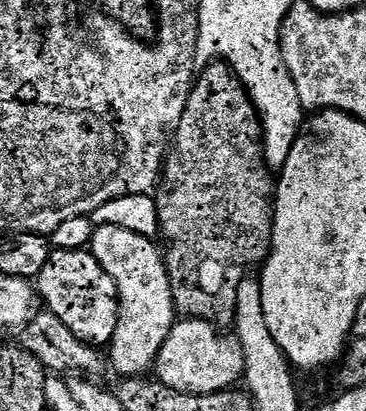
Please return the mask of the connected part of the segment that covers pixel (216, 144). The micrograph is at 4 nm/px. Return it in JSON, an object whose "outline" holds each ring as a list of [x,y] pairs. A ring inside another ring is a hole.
{"outline":[[[210,63],[206,70],[197,74],[193,82],[193,89],[187,97],[183,117],[179,121],[176,132],[172,137],[172,152],[165,158],[164,172],[160,177],[160,184],[156,189],[158,204],[158,232],[160,245],[164,250],[166,274],[170,280],[170,291],[174,296],[174,308],[183,318],[208,321],[215,327],[226,327],[233,322],[236,311],[236,291],[240,283],[247,277],[248,271],[255,265],[261,266],[270,255],[270,236],[274,230],[274,198],[276,196],[275,182],[269,179],[268,171],[260,156],[260,122],[256,110],[250,102],[249,94],[242,88],[242,82],[234,76],[234,70],[225,63]]]}

